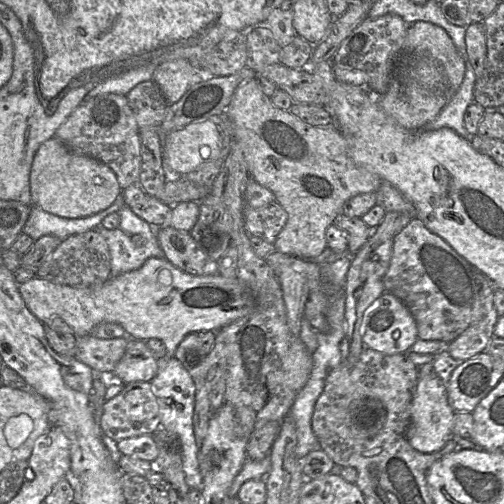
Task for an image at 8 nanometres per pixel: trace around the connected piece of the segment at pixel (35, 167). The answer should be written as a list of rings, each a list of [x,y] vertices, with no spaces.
[[[55,136],[35,153],[30,171],[31,205],[66,218],[94,215],[110,207],[123,189],[112,169],[103,162],[73,151]]]

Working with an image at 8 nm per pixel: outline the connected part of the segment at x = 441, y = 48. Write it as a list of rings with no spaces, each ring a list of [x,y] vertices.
[[[416,21],[407,29],[404,50],[391,73],[387,91],[377,96],[378,101],[402,127],[423,130],[457,92],[464,75],[464,59],[446,30],[431,22]]]

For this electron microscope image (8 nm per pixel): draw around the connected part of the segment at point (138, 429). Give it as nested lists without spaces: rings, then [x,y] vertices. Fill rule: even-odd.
[[[135,381],[124,384],[121,392],[105,400],[101,407],[99,419],[101,431],[116,442],[129,437],[152,435],[158,429],[159,424],[159,405],[150,382]]]

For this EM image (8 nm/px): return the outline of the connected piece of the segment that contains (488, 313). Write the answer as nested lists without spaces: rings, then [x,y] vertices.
[[[472,265],[471,271],[480,290],[483,316],[448,345],[449,354],[459,361],[465,361],[485,352],[489,342],[494,337],[494,327],[499,318],[494,305],[495,288],[493,284]]]

